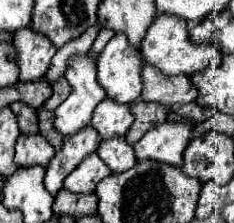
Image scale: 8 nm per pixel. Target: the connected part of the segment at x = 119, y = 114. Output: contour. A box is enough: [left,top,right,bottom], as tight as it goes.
[91,99,133,139]

